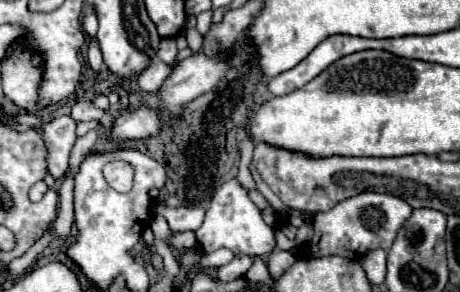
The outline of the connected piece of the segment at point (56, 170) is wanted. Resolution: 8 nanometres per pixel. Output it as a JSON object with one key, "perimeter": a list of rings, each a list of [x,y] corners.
{"perimeter":[[[61,115],[43,127],[45,143],[49,147],[49,173],[55,181],[61,181],[69,167],[69,153],[77,139],[77,121],[71,115]]]}

